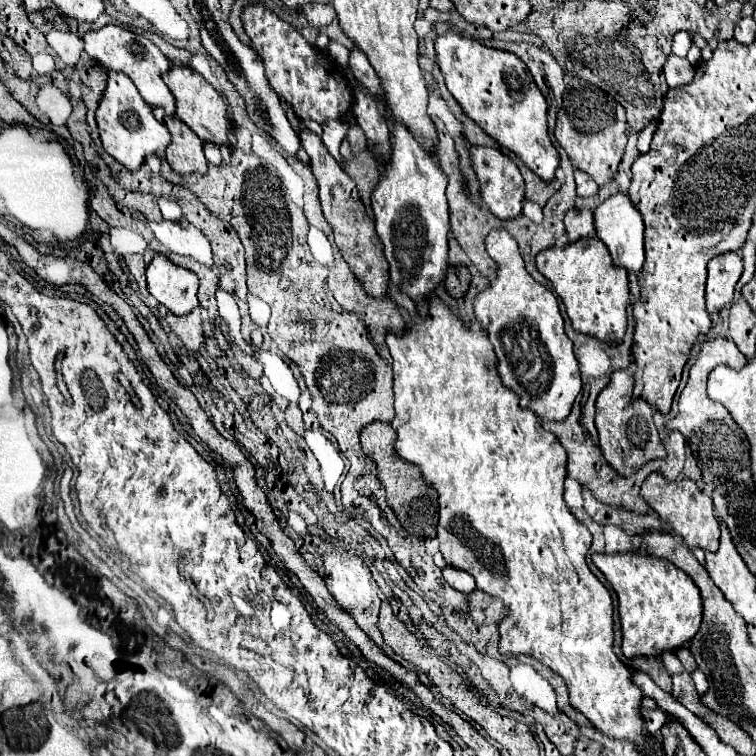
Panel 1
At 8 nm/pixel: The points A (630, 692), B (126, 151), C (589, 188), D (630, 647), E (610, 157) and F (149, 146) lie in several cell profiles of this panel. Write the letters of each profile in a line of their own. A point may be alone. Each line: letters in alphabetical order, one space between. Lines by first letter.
A
B F
C
D
E

